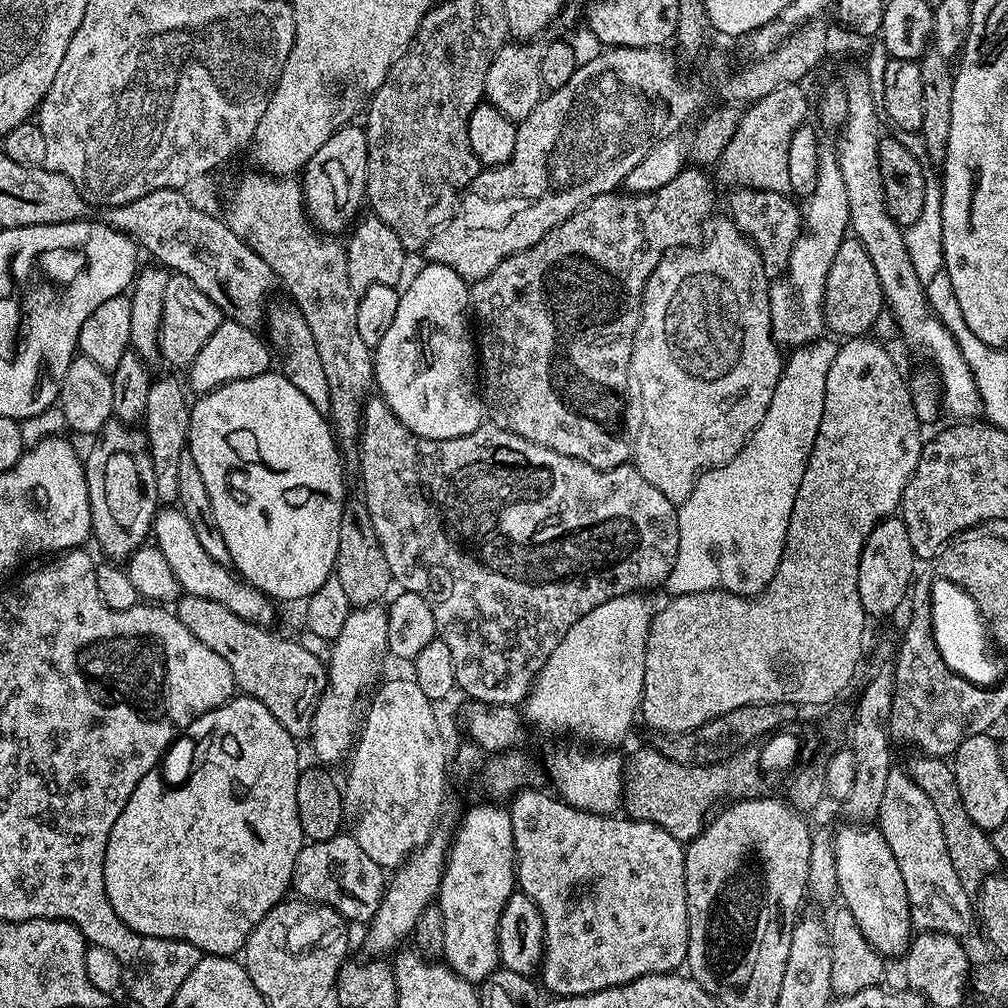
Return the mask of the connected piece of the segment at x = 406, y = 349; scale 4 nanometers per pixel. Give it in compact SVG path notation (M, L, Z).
M431 262L423 266L409 282L408 289L400 292L398 314L394 314L390 330L386 330L382 342L374 349L374 372L379 383L381 380L392 387L390 403L410 431L428 440L449 440L478 430L486 420L478 391L478 344L470 327L470 288L450 266Z

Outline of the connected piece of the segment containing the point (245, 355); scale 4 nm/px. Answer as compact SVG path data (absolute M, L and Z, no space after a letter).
M227 318L221 319L218 330L214 330L214 334L210 334L206 346L202 346L202 350L198 350L198 358L194 358L194 362L188 365L186 369L187 387L191 391L193 388L196 394L203 394L214 391L222 384L260 376L273 367L271 355L273 356L273 353L266 343L265 337L259 331Z

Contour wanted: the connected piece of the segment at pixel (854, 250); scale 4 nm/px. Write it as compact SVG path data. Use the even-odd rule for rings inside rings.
M845 238L838 247L826 278L824 322L827 331L837 332L832 334L840 338L863 337L875 329L876 319L885 308L882 282L878 282L878 273L874 271L874 262L870 262L870 254L866 254L866 246L855 238Z

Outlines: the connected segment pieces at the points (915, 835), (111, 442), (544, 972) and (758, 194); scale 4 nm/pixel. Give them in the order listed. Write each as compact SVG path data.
M893 766L886 774L886 790L882 793L878 827L886 838L886 846L890 846L898 861L898 870L902 870L913 929L967 937L972 924L974 928L974 904L970 892L963 888L950 862L942 825L938 822L932 801L903 767Z
M115 418L102 426L100 432L95 433L92 449L88 456L83 457L86 486L90 498L92 511L92 536L94 544L105 552L107 559L112 562L124 562L133 556L137 550L149 539L152 522L158 511L156 487L154 486L154 462L148 453L148 435L143 427L124 424Z
M525 787L523 790L517 791L510 800L510 811L512 813L512 826L514 828L514 850L516 851L516 883L519 891L526 893L531 900L536 903L538 910L542 914L542 922L544 923L544 959L540 962L538 969L538 980L542 985L545 993L551 994L556 998L567 998L569 996L585 996L591 992L601 992L607 988L613 988L619 984L628 984L632 980L637 980L640 976L649 976L655 972L676 972L677 969L687 961L688 958L688 899L686 898L686 878L684 877L684 849L685 845L669 834L666 830L662 830L656 824L651 824L649 820L633 820L631 818L623 818L619 820L619 815L599 816L593 812L583 812L577 808L572 808L565 804L563 800L555 795L547 796L544 792L535 792L534 789Z
M737 187L728 196L728 212L736 228L747 236L760 252L764 273L770 278L781 277L787 270L792 247L802 231L802 208L791 195L767 192L757 188Z

